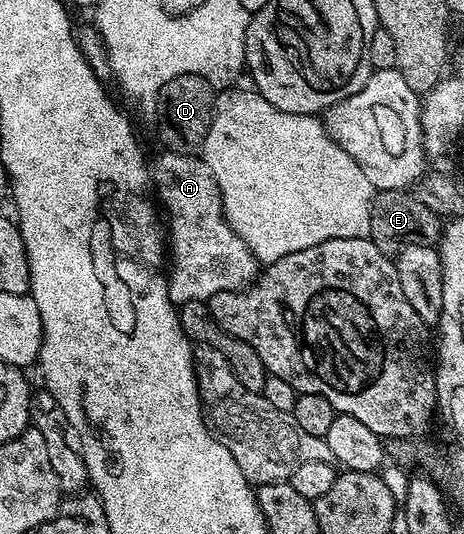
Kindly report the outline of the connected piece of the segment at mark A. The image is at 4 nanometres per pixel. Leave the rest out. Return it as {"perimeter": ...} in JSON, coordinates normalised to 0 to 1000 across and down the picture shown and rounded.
{"perimeter":[[[349,285],[349,290],[341,296],[341,305],[334,307],[334,311],[328,311],[328,348],[330,354],[341,354],[341,371],[338,376],[345,380],[349,376],[349,386],[353,391],[358,391],[358,401],[362,406],[366,406],[366,438],[362,431],[362,476],[366,481],[366,476],[371,481],[375,481],[375,500],[369,502],[369,506],[362,506],[362,534],[366,537],[366,564],[377,569],[390,569],[394,566],[403,566],[405,562],[450,562],[457,554],[466,554],[474,547],[483,547],[485,543],[519,543],[532,536],[539,534],[541,528],[547,526],[552,515],[558,511],[560,506],[560,493],[554,483],[547,481],[547,474],[541,472],[539,466],[530,463],[526,457],[526,449],[517,449],[517,442],[509,436],[504,429],[498,427],[496,416],[491,410],[487,410],[487,401],[478,395],[478,369],[474,367],[474,352],[466,345],[466,337],[457,330],[457,322],[450,318],[450,315],[444,311],[442,303],[435,301],[433,294],[427,292],[412,292],[405,288],[377,288],[373,285]]]}

